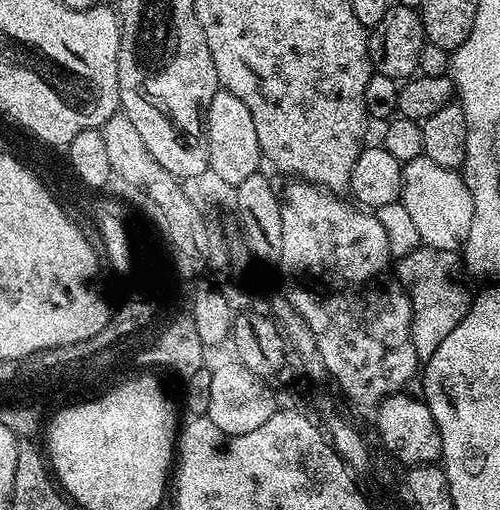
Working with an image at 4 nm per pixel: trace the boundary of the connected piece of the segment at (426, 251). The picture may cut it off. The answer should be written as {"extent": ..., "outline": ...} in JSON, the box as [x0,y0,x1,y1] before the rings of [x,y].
{"extent":[395,246,471,358],"outline":[[[420,246],[399,260],[395,268],[404,289],[409,293],[413,306],[413,341],[418,357],[428,358],[435,354],[439,342],[459,326],[469,312],[471,295],[461,281],[463,260],[457,252],[448,252]]]}

